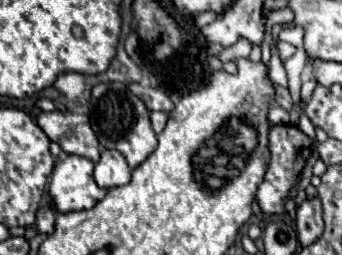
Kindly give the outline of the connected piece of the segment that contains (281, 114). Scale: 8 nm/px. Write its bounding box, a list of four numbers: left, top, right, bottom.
[268,106,290,126]

